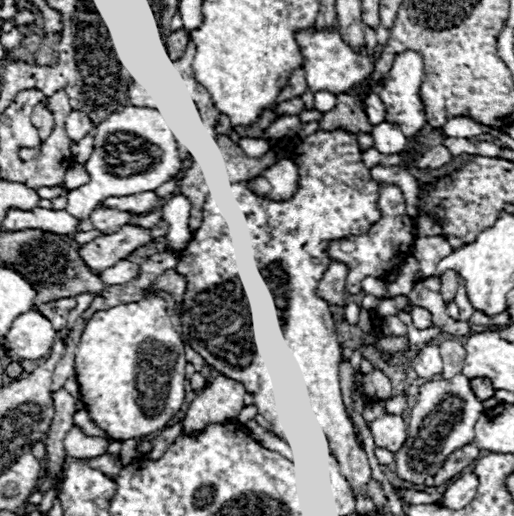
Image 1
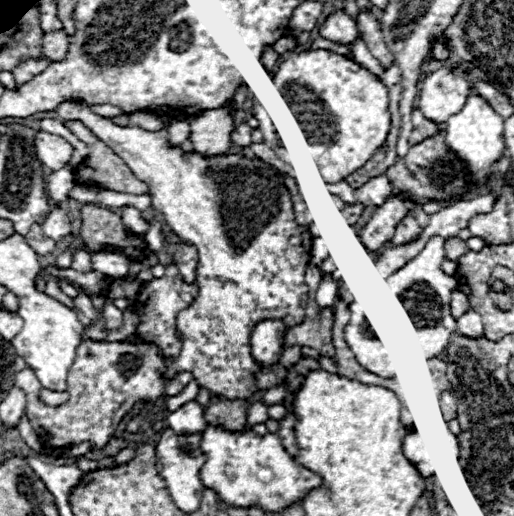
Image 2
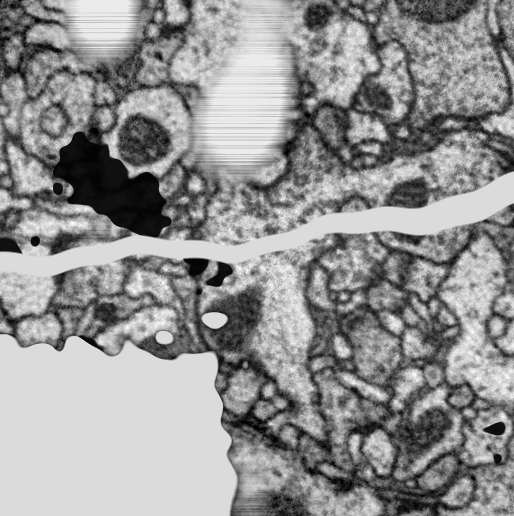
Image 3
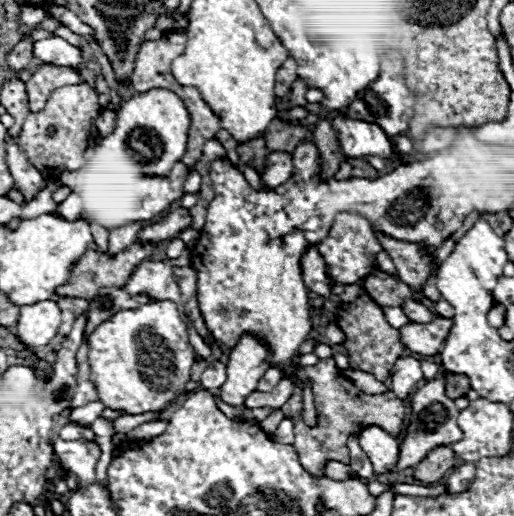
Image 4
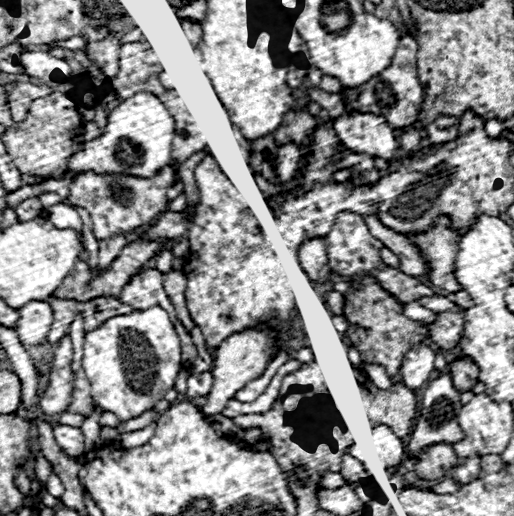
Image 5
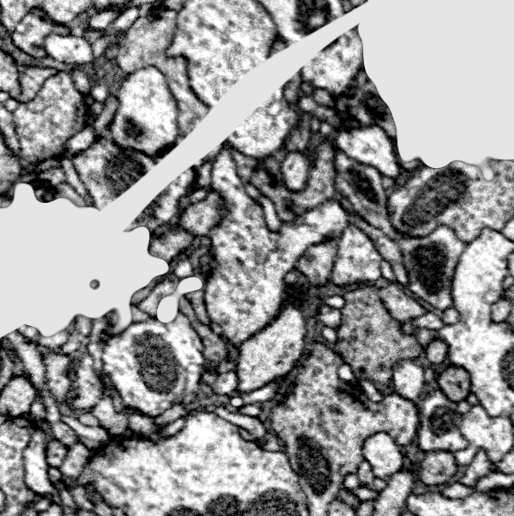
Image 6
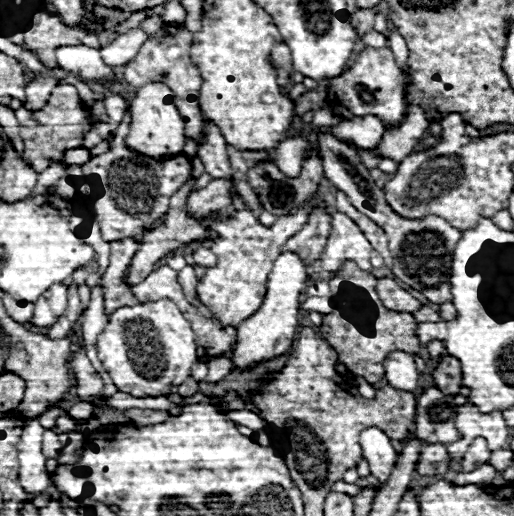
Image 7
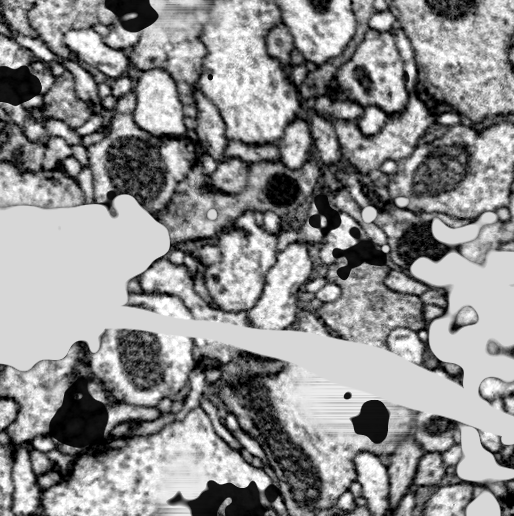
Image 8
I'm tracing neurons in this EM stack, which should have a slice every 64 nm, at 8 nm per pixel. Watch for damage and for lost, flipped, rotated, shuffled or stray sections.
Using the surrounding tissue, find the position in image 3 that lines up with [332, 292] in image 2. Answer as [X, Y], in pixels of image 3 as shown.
[186, 190]

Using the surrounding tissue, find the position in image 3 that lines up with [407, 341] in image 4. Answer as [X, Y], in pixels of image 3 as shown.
[408, 349]

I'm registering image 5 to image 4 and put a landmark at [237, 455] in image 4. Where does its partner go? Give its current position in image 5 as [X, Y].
[218, 466]

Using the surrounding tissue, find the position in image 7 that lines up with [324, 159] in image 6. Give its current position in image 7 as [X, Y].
[316, 147]

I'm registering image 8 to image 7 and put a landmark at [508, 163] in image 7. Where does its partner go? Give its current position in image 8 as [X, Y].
[509, 160]

